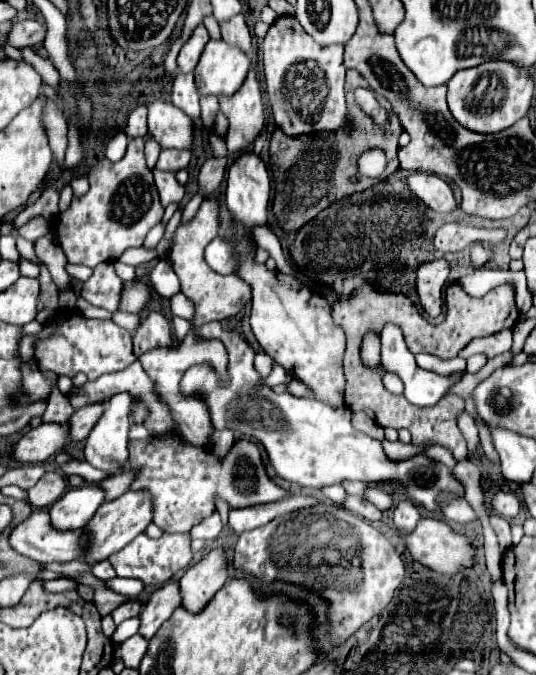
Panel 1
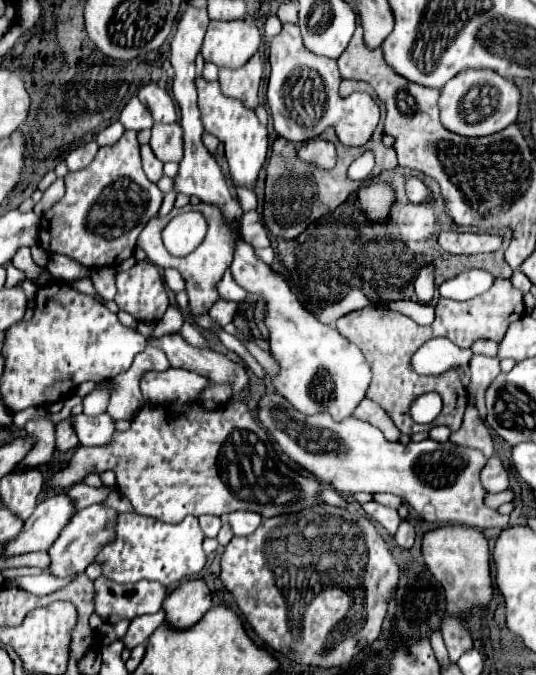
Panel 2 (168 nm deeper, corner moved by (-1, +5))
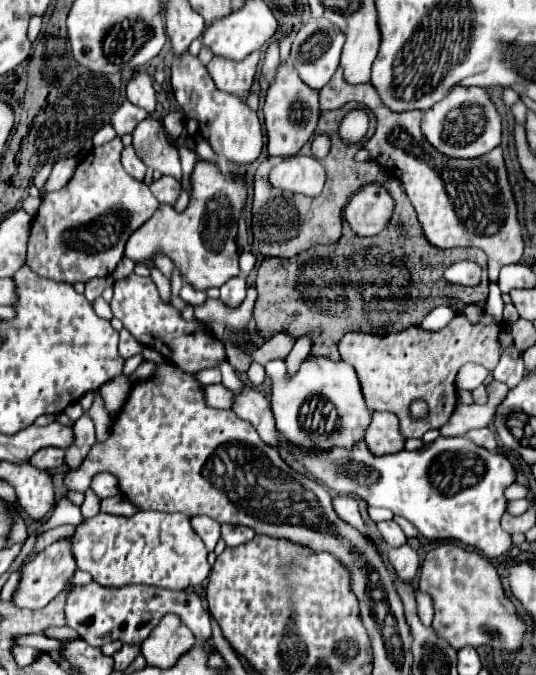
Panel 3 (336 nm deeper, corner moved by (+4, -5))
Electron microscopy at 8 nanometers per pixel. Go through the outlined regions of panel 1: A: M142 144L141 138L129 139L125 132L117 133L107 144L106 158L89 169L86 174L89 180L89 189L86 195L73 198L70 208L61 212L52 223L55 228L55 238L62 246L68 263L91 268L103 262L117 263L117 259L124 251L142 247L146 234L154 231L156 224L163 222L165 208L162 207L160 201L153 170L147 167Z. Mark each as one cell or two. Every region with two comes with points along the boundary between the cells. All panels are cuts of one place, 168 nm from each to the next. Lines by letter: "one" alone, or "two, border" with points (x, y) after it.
A: two, border (130, 139), (123, 156), (119, 160), (114, 162), (106, 158)

